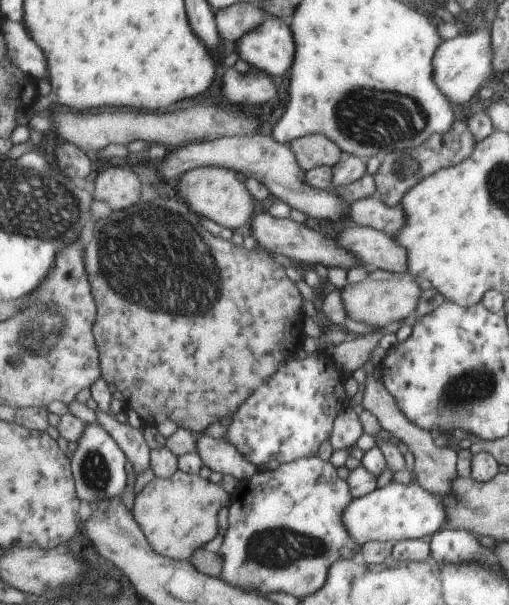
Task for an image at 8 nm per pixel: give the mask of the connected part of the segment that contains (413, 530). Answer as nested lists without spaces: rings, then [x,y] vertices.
[[[415,481],[409,484],[391,482],[368,495],[353,498],[343,513],[343,522],[348,533],[362,546],[371,541],[394,544],[407,539],[422,539],[423,536],[441,531],[447,521],[447,506],[442,496],[426,491],[426,488]]]

